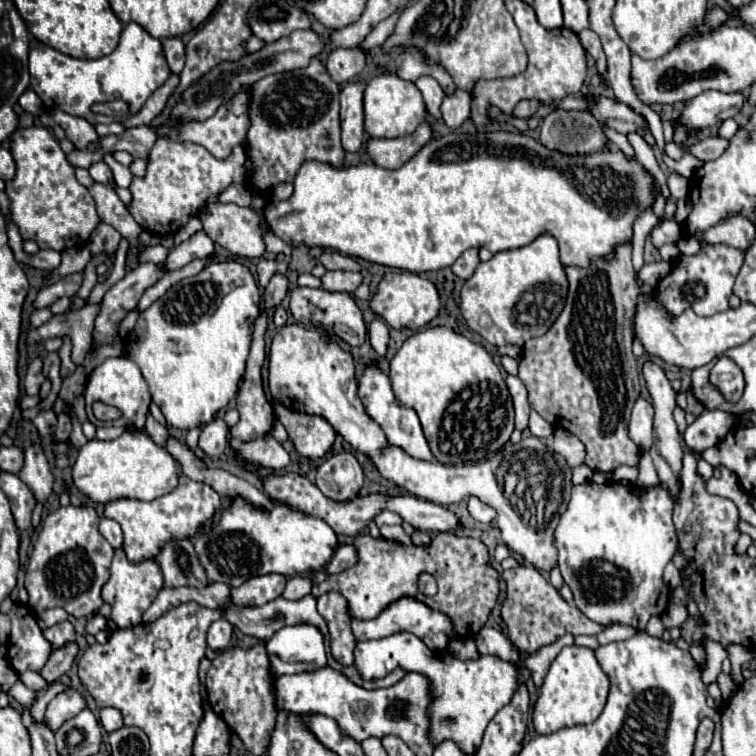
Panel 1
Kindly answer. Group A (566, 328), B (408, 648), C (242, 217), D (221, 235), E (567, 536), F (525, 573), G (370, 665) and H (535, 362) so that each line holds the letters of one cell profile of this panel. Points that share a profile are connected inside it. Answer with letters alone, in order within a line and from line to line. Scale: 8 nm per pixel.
A H
B G
C D
E
F

